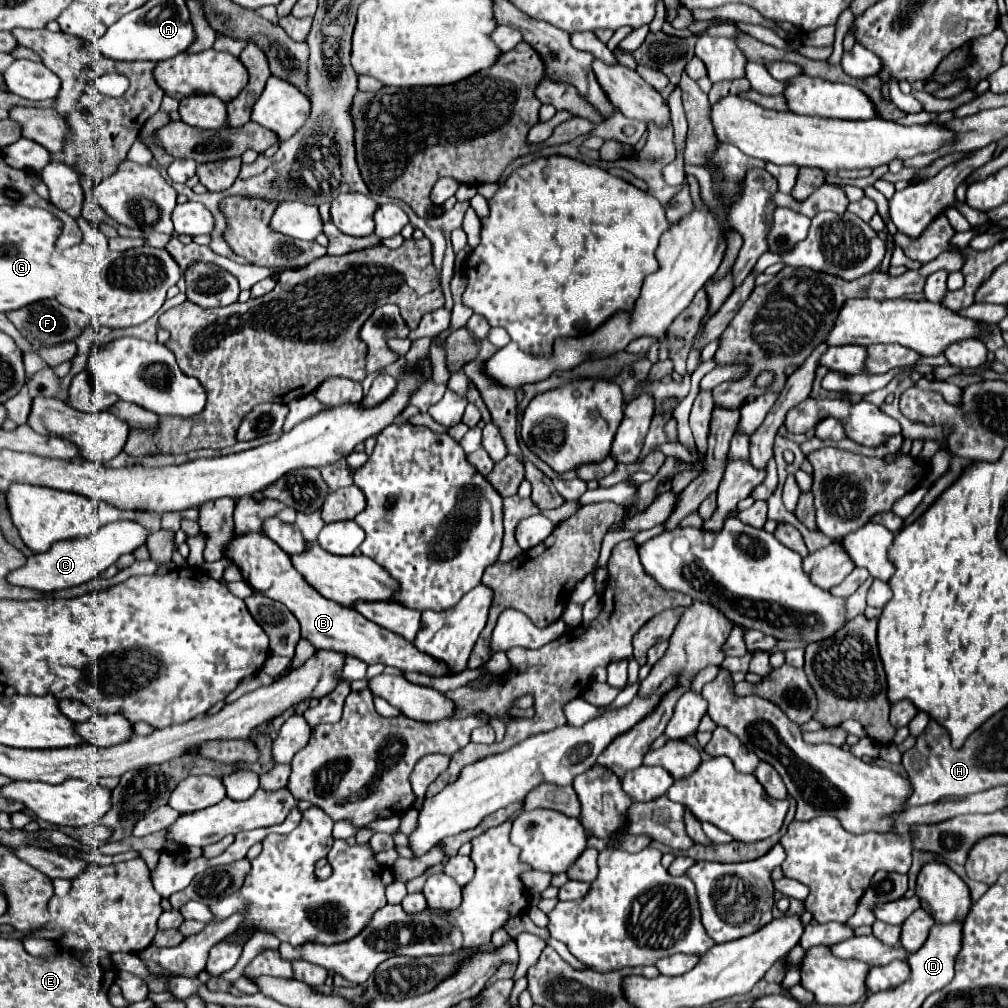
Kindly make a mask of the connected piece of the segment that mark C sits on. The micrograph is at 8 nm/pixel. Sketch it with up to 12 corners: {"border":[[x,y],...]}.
{"border":[[130,520],[56,542],[6,576],[54,592],[84,584],[134,552],[148,532]]}

